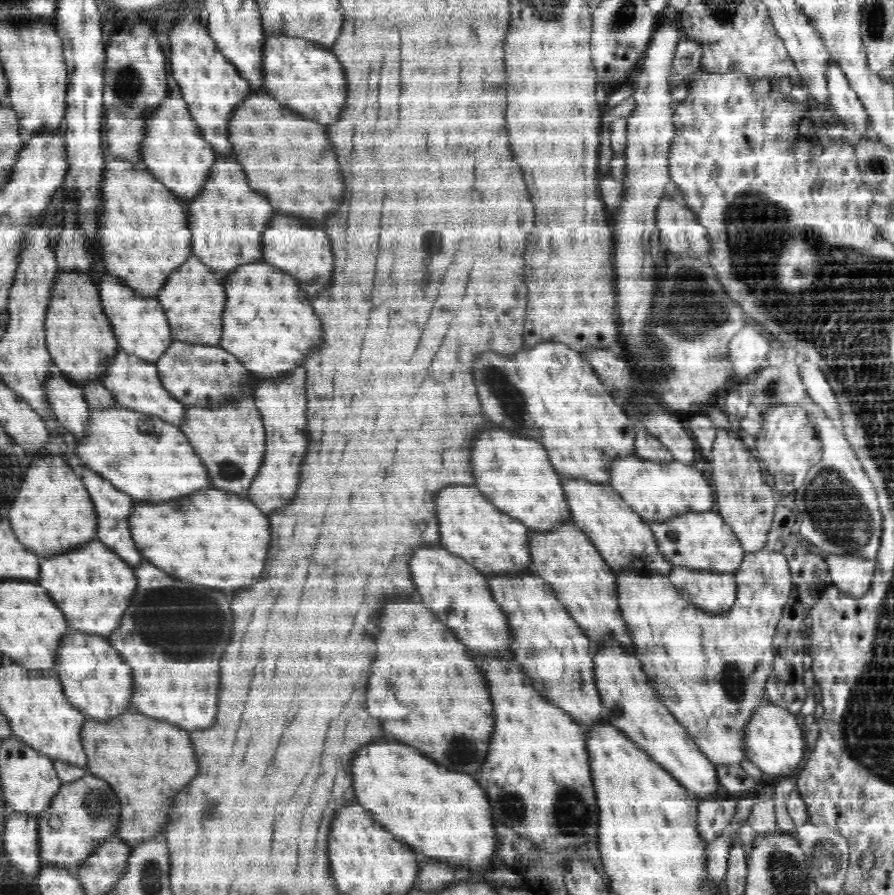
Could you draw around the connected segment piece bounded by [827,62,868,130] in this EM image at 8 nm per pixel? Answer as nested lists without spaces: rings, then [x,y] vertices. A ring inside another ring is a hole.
[[[828,63],[827,87],[831,112],[840,116],[848,128],[856,128],[860,120],[868,122],[867,112],[858,95],[852,90],[847,76],[836,63]]]

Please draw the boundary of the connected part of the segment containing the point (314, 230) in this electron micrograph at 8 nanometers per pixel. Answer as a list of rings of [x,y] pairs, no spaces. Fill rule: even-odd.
[[[275,213],[271,227],[263,233],[263,262],[291,274],[308,296],[316,296],[332,276],[334,256],[330,252],[330,236],[320,226],[310,226],[306,221]]]

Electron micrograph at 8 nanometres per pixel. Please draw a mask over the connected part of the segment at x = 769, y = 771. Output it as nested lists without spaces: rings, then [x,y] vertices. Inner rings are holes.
[[[770,703],[758,706],[750,721],[744,727],[743,747],[745,760],[753,762],[766,777],[790,777],[799,772],[808,754],[805,752],[803,730],[798,725],[798,718],[782,707]]]

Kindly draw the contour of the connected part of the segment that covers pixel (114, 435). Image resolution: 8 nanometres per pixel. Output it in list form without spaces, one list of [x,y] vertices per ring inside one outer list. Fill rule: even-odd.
[[[119,405],[95,410],[90,408],[92,422],[84,438],[78,441],[76,456],[83,466],[108,476],[122,492],[127,492],[134,504],[168,502],[176,496],[211,490],[209,472],[179,426],[169,424],[156,415],[146,415]]]

